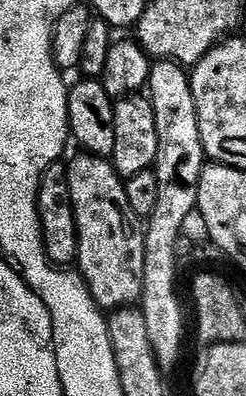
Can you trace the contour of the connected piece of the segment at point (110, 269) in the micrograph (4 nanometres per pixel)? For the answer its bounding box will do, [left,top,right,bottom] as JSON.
[66,152,145,312]

